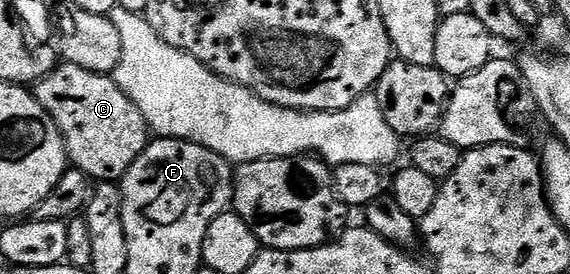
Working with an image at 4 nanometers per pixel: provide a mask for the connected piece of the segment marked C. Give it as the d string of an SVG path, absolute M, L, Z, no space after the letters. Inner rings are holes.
M69 62L57 65L35 83L38 104L58 124L68 149L69 163L86 172L97 183L119 183L125 172L138 160L150 141L148 122L138 112L134 100L118 88L115 77L95 74Z

